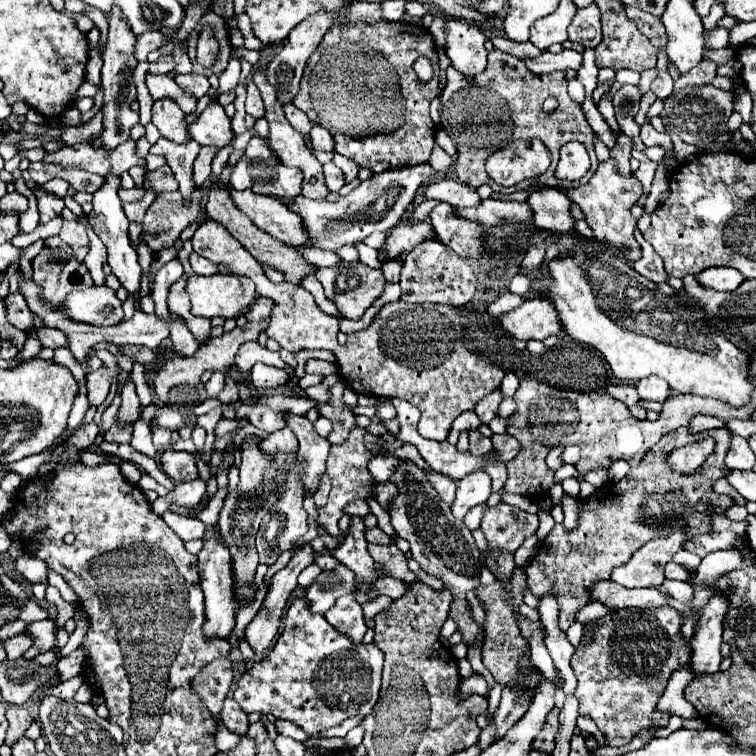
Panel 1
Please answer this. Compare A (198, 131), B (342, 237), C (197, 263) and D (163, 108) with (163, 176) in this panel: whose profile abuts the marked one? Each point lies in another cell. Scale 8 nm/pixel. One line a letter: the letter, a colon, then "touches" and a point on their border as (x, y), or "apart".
A: apart
B: apart
C: apart
D: apart

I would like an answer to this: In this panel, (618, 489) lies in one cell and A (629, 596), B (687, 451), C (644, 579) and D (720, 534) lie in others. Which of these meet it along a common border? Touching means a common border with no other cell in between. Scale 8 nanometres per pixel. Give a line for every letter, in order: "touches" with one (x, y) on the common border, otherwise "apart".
A: touches (596, 584)
B: touches (682, 446)
C: touches (644, 544)
D: touches (706, 532)

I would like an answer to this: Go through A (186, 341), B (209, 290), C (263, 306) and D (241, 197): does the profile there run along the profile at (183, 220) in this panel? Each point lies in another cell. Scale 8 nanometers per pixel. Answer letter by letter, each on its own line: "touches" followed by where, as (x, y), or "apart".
A: apart
B: apart
C: apart
D: apart

